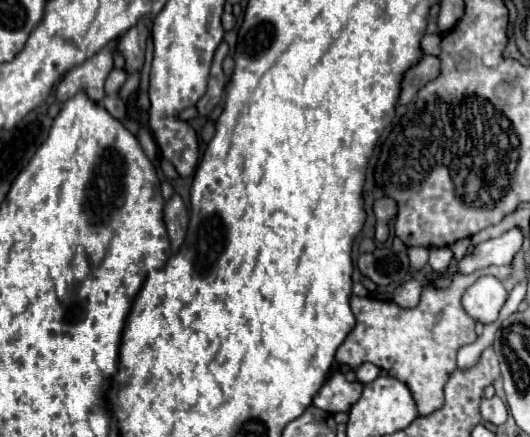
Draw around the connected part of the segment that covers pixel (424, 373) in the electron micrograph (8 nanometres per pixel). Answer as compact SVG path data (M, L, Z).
M490 265L486 269L474 271L472 275L454 275L450 287L446 289L424 285L420 303L414 309L402 309L392 301L378 301L372 297L352 295L350 305L356 317L356 327L346 337L346 343L340 345L336 361L340 365L346 363L353 370L358 365L368 362L388 371L388 375L404 381L410 387L418 405L418 413L430 415L444 403L444 383L448 379L448 373L456 369L456 351L462 345L476 341L472 317L468 317L460 299L464 291L482 275L506 279L510 275L510 267Z

